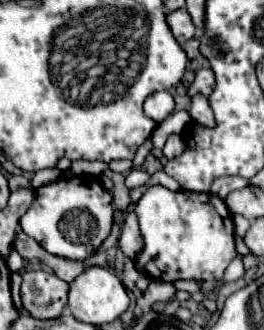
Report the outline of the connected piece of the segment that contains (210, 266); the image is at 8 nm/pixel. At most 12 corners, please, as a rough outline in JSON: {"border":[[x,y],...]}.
{"border":[[150,187],[136,205],[152,281],[220,279],[234,223],[212,193]]}

